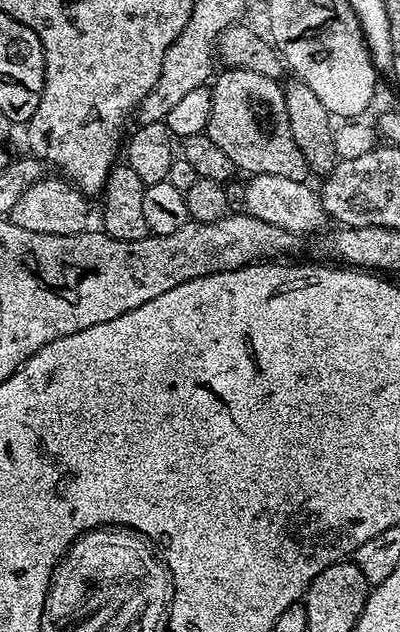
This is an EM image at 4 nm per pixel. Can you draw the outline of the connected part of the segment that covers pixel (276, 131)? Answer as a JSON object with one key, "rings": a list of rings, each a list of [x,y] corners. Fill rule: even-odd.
{"rings":[[[228,68],[220,72],[221,75],[216,75],[217,83],[215,78],[211,86],[209,138],[223,148],[238,171],[246,170],[246,175],[271,173],[293,181],[306,181],[311,171],[307,160],[303,160],[303,152],[299,152],[299,144],[295,144],[295,136],[289,131],[282,83],[275,78],[259,76],[259,72]]]}

